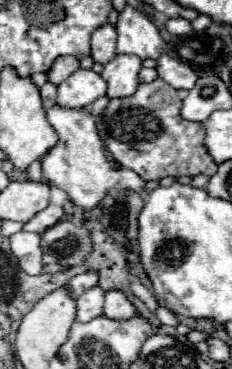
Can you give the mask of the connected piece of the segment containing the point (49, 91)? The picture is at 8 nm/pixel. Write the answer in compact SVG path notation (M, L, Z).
M50 81L40 89L40 93L42 93L42 103L44 103L46 109L56 103L56 89L58 89L58 87L56 87L54 83L50 83Z

